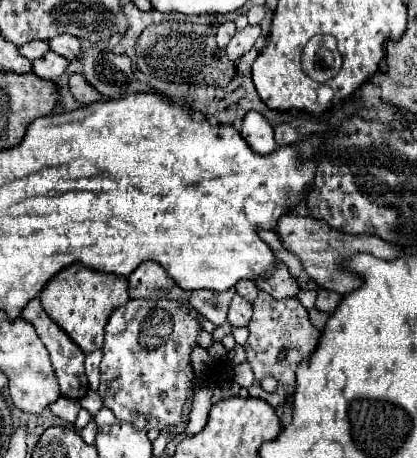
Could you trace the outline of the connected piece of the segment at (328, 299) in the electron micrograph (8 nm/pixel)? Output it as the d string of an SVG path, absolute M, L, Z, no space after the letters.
M321 289L315 307L317 307L319 311L333 313L333 309L337 309L337 305L341 303L341 299L343 299L343 297L341 297L339 293L333 293L333 291L325 291L325 289Z

